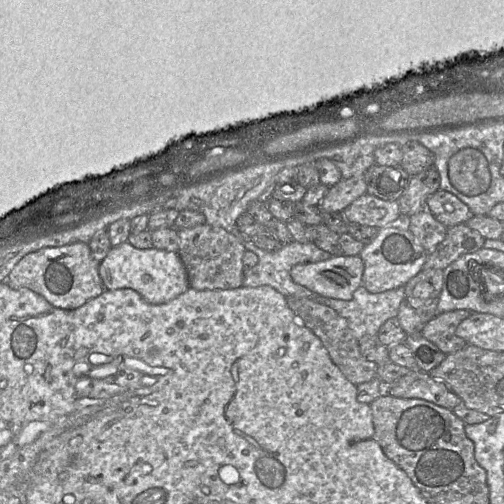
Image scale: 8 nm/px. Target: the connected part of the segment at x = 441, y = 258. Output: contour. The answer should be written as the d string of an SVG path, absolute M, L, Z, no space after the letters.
M458 224L447 229L445 239L427 255L424 270L444 270L460 256L484 248L486 239L466 224Z

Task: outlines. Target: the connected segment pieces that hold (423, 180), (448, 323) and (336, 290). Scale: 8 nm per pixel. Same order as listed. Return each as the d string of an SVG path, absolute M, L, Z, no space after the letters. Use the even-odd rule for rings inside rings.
M434 167L411 176L398 199L401 218L408 218L426 209L427 199L439 189L440 177Z
M468 310L439 313L421 326L420 333L444 354L454 353L467 345L462 338L456 335L456 329L470 314Z
M336 255L328 260L295 265L290 272L293 281L326 298L350 300L362 285L364 263L360 256Z

